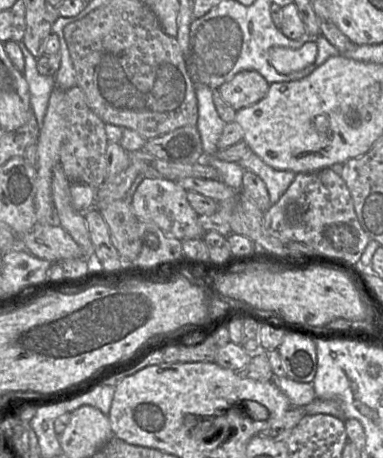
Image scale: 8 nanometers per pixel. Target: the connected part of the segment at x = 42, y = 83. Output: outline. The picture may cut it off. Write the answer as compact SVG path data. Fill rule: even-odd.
M23 45L19 46L24 54L25 66L23 75L28 83L30 108L39 122L43 121L52 91L57 87L54 77L41 75L37 70L37 60Z

